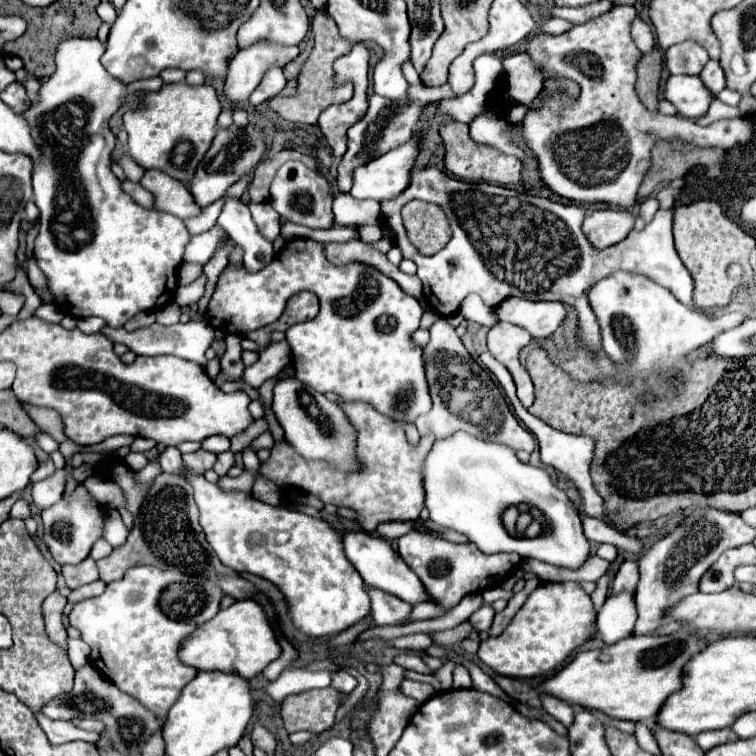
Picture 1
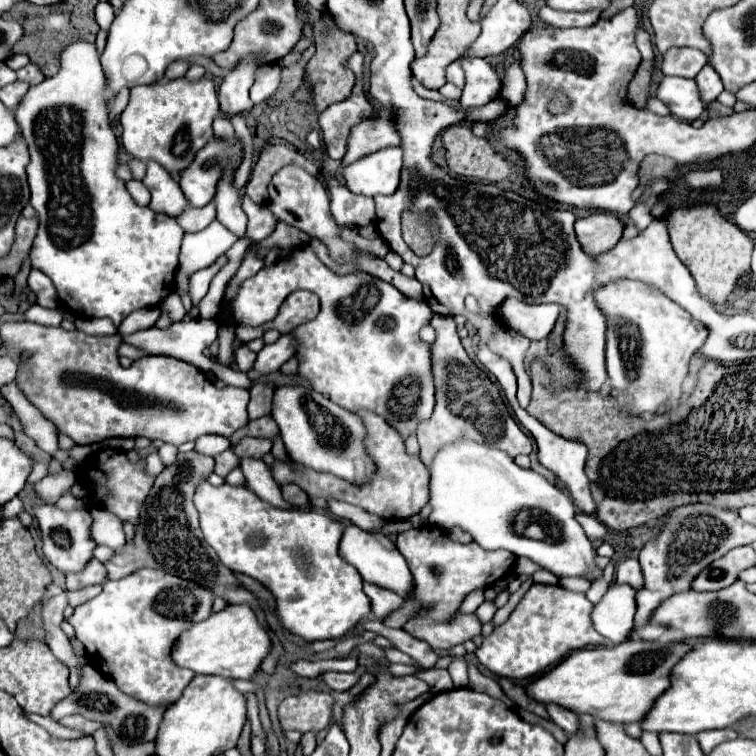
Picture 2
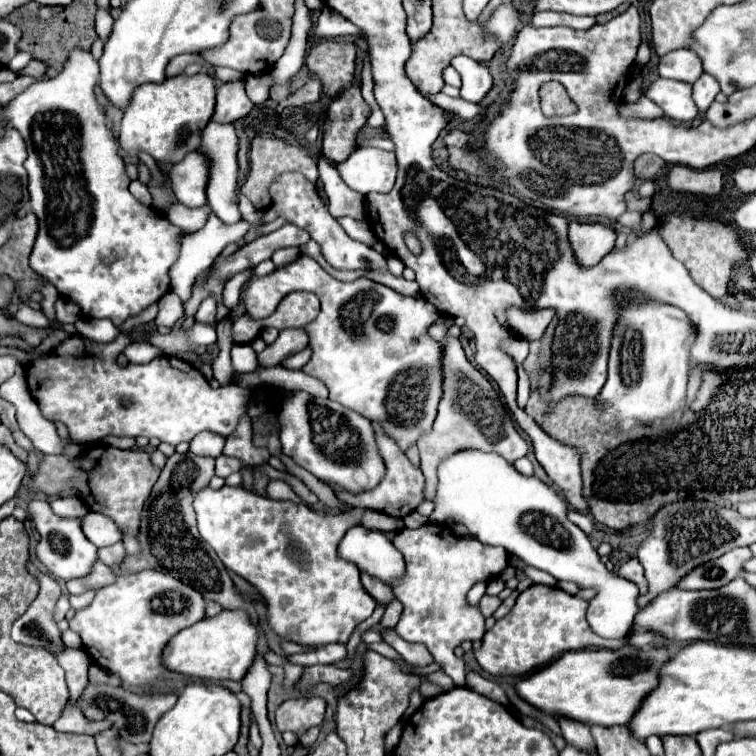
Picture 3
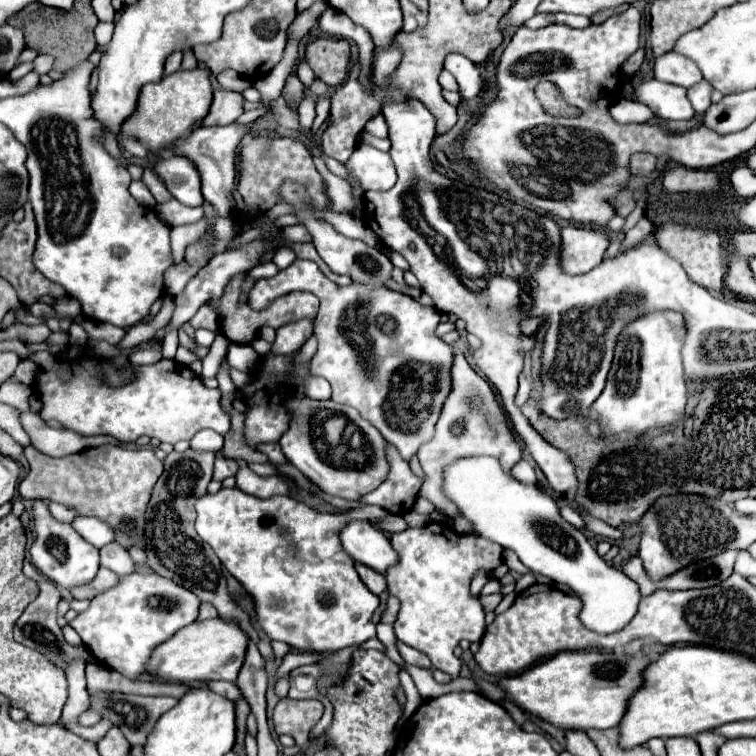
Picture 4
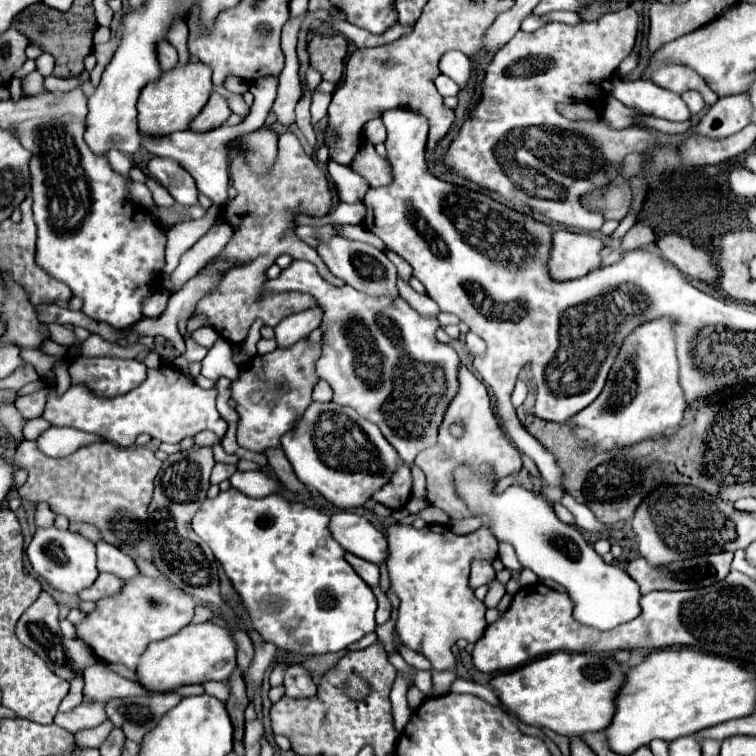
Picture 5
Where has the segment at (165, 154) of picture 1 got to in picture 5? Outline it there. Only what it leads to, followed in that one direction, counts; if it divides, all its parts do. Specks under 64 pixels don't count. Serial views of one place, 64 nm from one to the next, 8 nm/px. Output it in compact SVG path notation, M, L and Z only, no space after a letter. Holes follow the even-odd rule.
M188 62L162 72L156 80L148 82L138 98L138 130L152 132L152 136L164 136L176 130L188 130L192 118L204 108L212 92L212 68L204 62Z

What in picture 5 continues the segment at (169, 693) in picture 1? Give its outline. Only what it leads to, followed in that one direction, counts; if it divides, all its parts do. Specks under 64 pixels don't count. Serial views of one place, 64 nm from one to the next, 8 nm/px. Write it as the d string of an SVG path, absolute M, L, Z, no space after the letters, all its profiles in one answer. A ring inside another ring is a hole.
M140 574L136 580L124 584L120 594L98 600L96 610L86 614L86 620L76 626L76 632L90 644L100 660L122 662L134 670L150 642L164 640L190 624L194 606L194 598L172 586L168 580L154 580Z

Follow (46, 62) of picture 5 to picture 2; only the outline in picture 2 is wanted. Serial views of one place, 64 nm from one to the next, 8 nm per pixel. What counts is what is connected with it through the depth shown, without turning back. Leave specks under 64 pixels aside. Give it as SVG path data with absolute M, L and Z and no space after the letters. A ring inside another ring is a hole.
M28 64L28 66L24 66L24 68L20 68L20 70L16 70L16 76L18 76L18 80L26 80L30 86L32 84L38 84L38 82L42 82L46 76L42 74L42 70L36 66L36 64Z

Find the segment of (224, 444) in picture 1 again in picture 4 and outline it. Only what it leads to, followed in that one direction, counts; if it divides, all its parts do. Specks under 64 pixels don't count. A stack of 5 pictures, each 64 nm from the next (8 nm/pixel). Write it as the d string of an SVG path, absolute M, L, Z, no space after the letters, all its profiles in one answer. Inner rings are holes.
M200 430L192 440L190 446L194 450L210 450L210 452L218 452L222 448L222 436L212 432L212 430Z

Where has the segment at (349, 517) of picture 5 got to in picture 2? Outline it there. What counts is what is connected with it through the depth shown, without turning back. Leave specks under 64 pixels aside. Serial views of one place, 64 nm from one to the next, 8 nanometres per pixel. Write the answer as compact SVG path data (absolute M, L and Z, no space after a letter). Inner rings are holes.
M350 524L346 530L344 530L344 536L340 540L340 556L352 564L360 576L370 582L370 584L376 584L376 586L382 586L382 588L388 588L396 594L400 594L402 598L406 598L410 594L410 588L412 588L412 574L406 566L406 560L404 556L398 552L398 548L392 544L392 540L374 530L374 532L366 532L354 524Z

